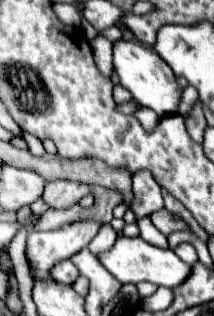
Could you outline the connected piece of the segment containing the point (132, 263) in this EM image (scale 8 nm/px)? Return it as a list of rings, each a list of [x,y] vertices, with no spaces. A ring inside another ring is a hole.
[[[120,235],[108,251],[98,253],[98,259],[120,283],[150,281],[150,283],[164,285],[164,287],[174,287],[174,285],[180,285],[190,273],[190,265],[186,265],[172,249],[154,247],[154,245],[146,243],[142,237],[130,239],[130,237]]]

